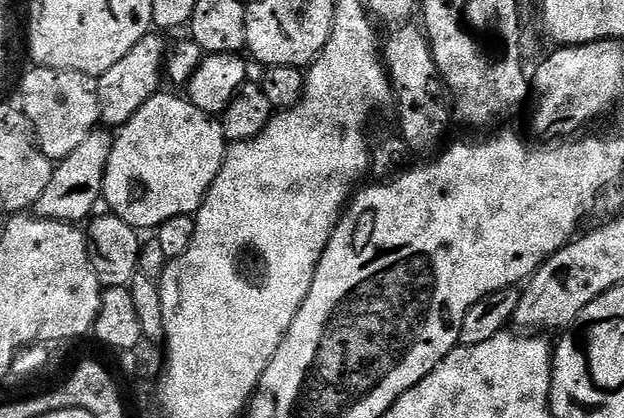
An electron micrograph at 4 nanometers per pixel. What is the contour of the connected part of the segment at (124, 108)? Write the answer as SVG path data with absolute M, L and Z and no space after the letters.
M149 31L146 36L135 46L131 46L130 52L120 62L115 62L107 74L96 77L97 97L99 98L99 110L101 111L101 124L106 129L116 130L127 123L153 96L162 91L163 73L167 59L167 43L164 35L156 31Z

